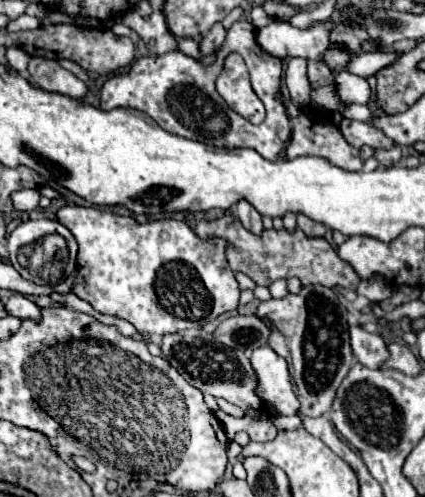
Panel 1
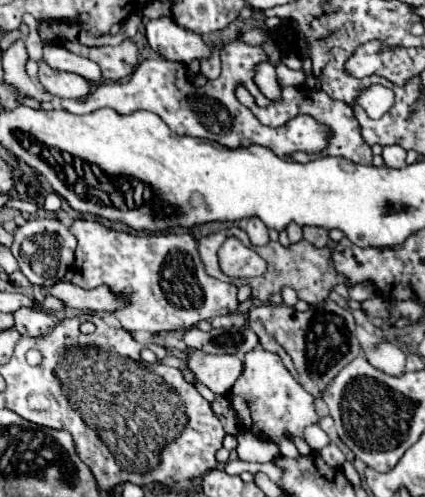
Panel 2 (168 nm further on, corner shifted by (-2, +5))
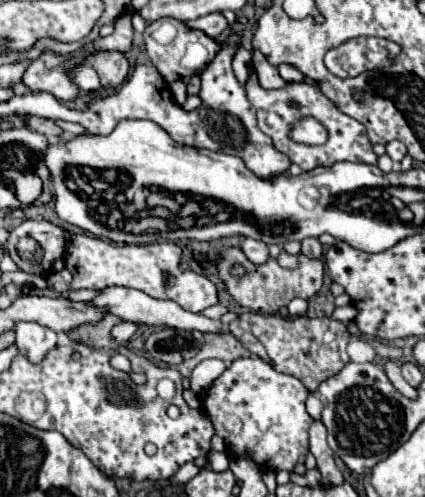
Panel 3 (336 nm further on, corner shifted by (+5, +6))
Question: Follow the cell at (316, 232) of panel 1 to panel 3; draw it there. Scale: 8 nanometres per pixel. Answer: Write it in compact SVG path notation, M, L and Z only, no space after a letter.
M304 239L302 241L302 255L312 259L322 259L322 245L318 239Z

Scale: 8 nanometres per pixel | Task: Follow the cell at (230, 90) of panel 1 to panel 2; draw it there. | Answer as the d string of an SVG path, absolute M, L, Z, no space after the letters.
M243 84L237 86L235 90L235 96L237 100L247 106L255 118L261 122L261 124L267 124L267 126L277 126L275 118L295 118L297 114L307 114L311 118L315 118L319 124L327 126L329 128L329 140L327 140L327 148L321 150L319 154L305 154L305 152L295 152L291 154L293 160L297 162L309 162L309 160L315 160L317 156L341 156L341 158L347 158L351 162L357 162L357 164L371 164L371 148L363 142L361 138L361 132L359 132L359 122L355 120L353 116L353 110L343 104L343 102L337 102L337 100L331 100L323 90L311 90L307 86L289 86L289 88L283 88L283 96L279 102L273 102L271 106L267 108L259 108L255 98L247 92L247 88Z

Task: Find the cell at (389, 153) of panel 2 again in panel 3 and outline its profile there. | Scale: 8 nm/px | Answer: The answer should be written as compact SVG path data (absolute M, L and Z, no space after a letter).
M390 141L386 145L386 151L388 151L388 155L390 155L390 159L394 163L400 163L404 159L404 155L406 155L406 147L400 141Z

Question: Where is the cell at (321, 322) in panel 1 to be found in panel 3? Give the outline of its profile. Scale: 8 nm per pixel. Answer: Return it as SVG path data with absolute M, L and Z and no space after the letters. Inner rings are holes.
M248 312L239 315L238 319L234 319L228 325L230 333L242 345L246 345L246 349L252 355L258 355L264 361L272 361L272 367L276 371L300 379L310 393L314 393L322 381L326 381L328 377L334 377L350 361L346 353L350 333L346 325L340 321L334 321L330 317L322 317L322 319L288 317L284 319L280 315ZM250 325L252 325L252 331L250 331Z

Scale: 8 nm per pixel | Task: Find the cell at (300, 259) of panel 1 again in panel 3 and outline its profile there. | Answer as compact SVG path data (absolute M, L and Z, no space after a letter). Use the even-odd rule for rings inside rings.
M228 249L224 251L224 257L220 261L220 279L226 283L228 293L234 297L234 301L242 307L248 307L254 313L264 313L264 315L276 315L280 311L280 307L286 307L294 297L302 297L302 299L310 299L312 295L316 295L322 287L322 275L324 275L324 263L318 259L308 259L304 255L300 257L300 265L296 271L288 271L282 269L278 265L276 259L268 259L264 265L254 265L246 259L246 255L240 249ZM234 265L242 265L246 269L246 273L242 277L234 277L230 273L230 269Z

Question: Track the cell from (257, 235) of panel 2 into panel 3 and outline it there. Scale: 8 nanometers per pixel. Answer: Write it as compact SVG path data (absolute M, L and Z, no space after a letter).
M244 237L242 239L242 251L254 265L262 265L264 261L268 261L268 245L262 241Z

